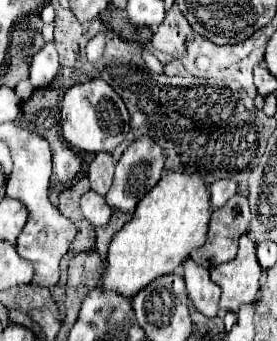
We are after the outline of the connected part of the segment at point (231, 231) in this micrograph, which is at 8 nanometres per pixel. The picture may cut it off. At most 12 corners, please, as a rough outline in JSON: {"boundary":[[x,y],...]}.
{"boundary":[[247,197],[213,211],[191,259],[207,269],[237,255],[249,229]]}

